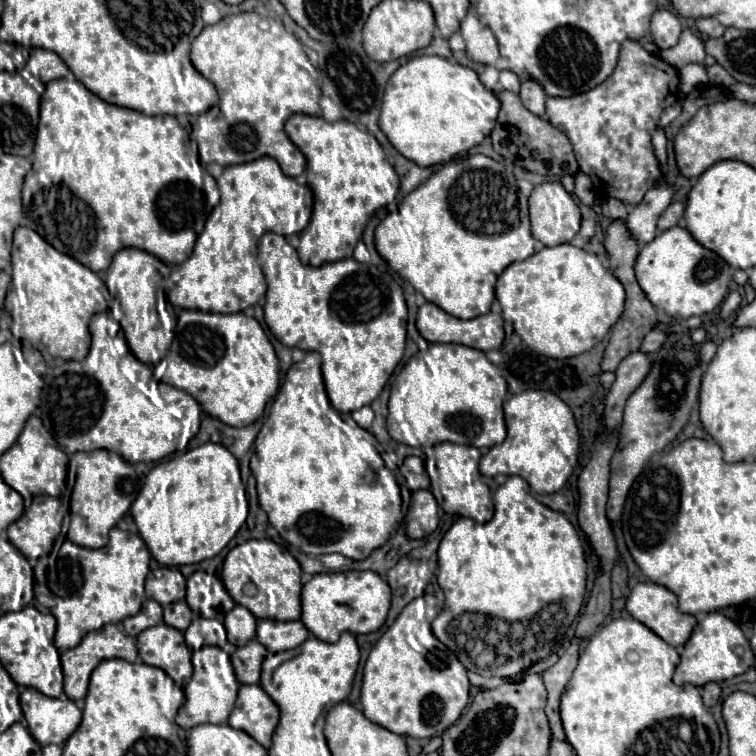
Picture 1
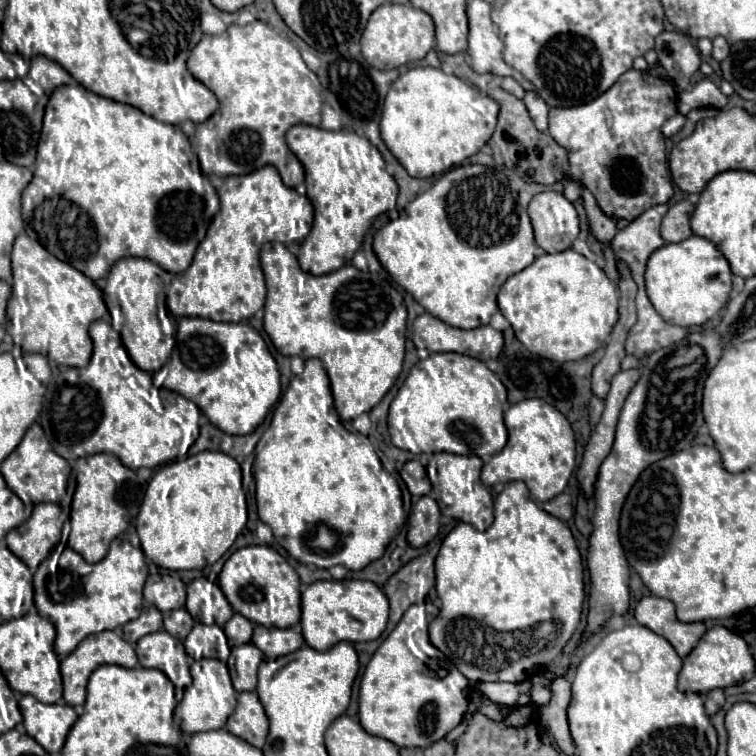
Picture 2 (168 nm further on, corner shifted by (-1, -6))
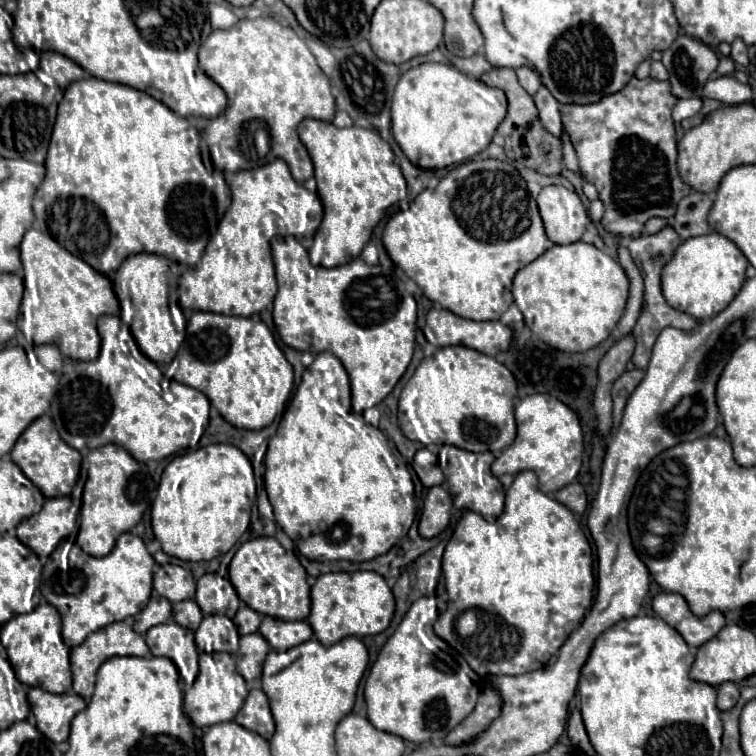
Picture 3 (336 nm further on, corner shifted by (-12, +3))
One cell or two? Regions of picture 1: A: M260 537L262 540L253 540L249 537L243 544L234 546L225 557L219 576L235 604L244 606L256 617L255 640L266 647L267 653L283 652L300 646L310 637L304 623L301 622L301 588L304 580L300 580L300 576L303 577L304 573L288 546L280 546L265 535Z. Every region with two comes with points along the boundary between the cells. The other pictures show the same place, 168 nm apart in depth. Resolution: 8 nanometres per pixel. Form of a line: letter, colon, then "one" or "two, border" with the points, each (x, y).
A: two, border (257, 619), (279, 620), (300, 619)

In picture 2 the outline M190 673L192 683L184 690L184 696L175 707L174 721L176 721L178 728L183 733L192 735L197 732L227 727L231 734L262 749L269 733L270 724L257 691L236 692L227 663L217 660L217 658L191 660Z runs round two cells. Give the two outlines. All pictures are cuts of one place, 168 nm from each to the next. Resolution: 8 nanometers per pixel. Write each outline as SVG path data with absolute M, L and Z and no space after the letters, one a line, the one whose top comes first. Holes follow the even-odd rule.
M217 658L191 660L192 683L184 690L184 696L175 707L174 721L187 734L219 730L226 727L227 720L237 706L238 692L234 690L227 663Z
M257 691L238 693L237 706L226 723L227 730L262 749L269 733L269 717L259 700Z

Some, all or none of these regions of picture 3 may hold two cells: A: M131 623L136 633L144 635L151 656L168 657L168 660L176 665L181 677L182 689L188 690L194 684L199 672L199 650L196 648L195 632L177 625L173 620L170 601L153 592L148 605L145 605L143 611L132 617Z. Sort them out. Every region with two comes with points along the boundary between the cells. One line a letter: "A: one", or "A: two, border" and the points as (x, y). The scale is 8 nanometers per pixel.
A: two, border (172, 620), (156, 624), (143, 634)

